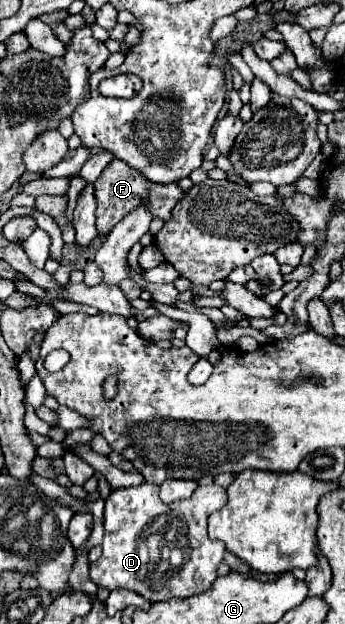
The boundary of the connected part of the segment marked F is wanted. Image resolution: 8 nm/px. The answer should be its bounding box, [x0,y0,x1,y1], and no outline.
[94,159,184,235]

